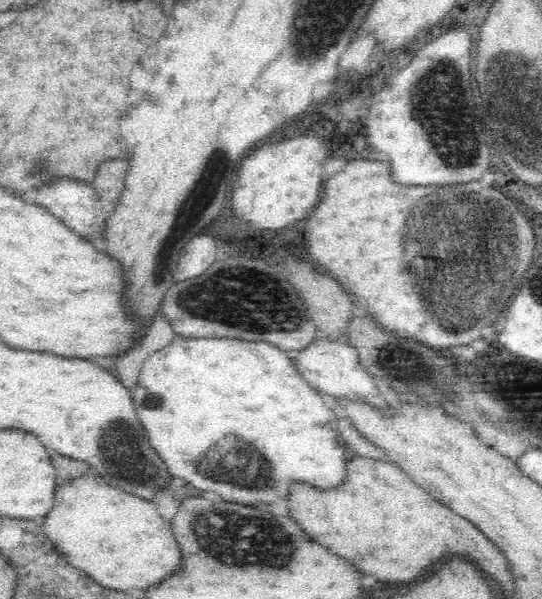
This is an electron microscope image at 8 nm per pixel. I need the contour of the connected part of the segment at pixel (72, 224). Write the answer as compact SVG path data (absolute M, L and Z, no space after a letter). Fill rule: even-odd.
M57 177L55 181L40 185L41 187L35 189L35 201L49 214L59 219L69 230L82 237L102 231L106 219L106 215L101 212L103 202L100 201L90 182L69 177Z

